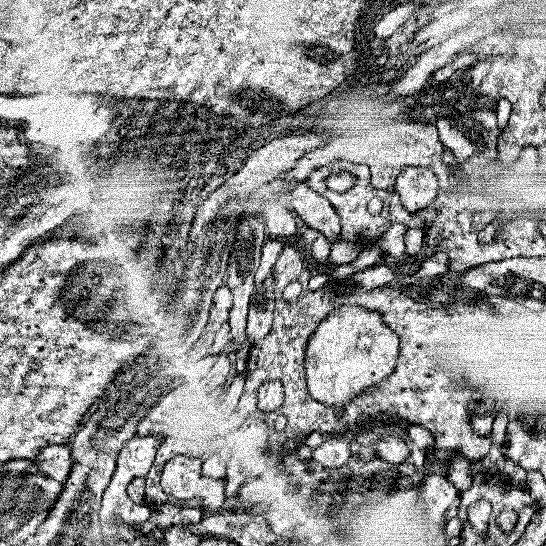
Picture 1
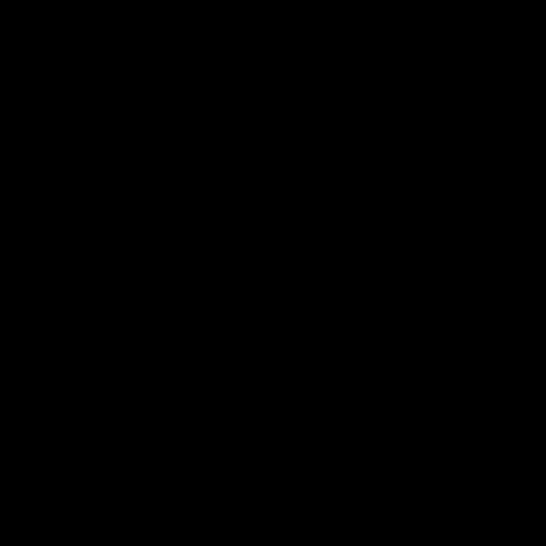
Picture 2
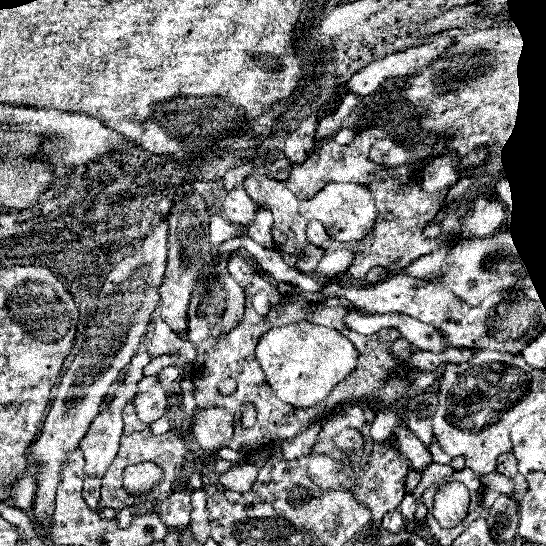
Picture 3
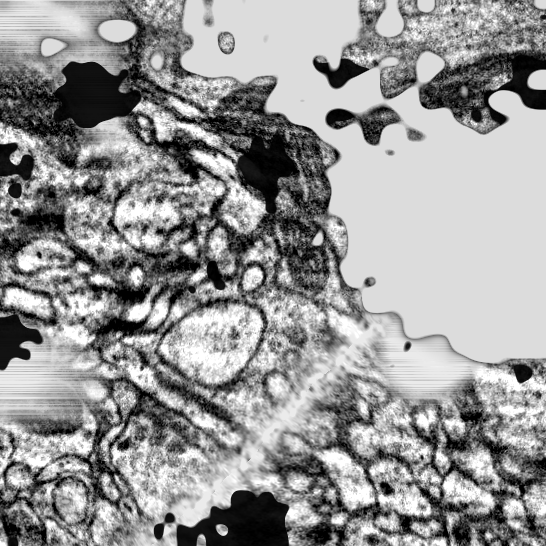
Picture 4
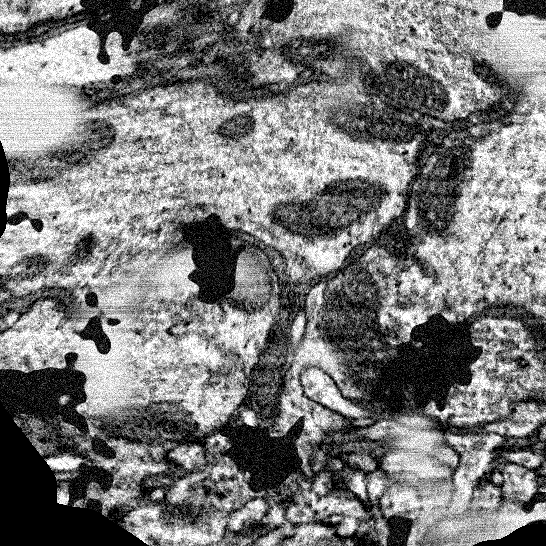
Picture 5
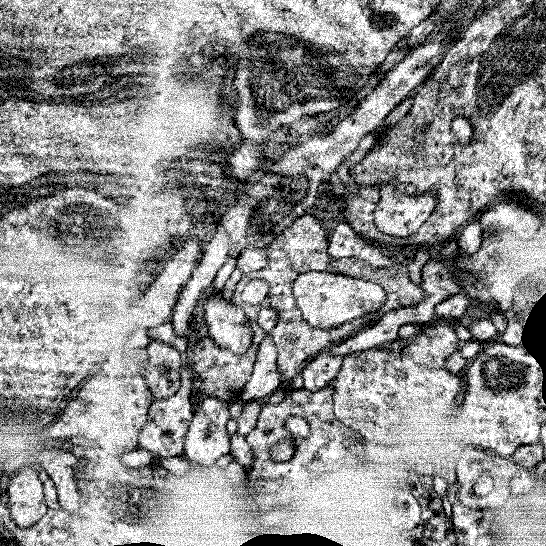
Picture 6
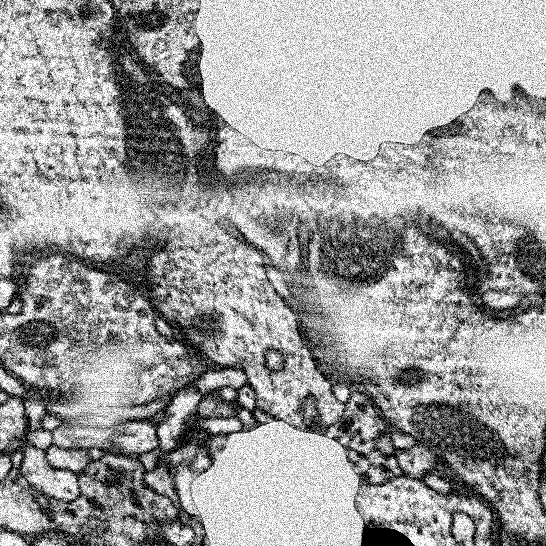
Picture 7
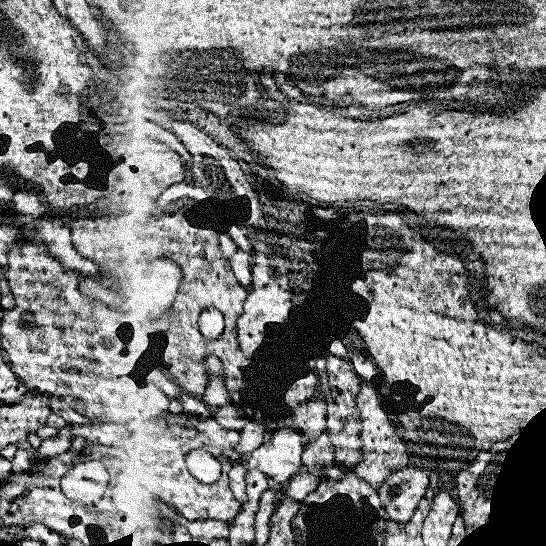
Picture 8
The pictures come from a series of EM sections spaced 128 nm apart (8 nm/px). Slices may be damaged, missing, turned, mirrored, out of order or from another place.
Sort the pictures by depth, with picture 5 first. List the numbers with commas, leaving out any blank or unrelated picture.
5, 7, 8, 6, 4, 3, 1

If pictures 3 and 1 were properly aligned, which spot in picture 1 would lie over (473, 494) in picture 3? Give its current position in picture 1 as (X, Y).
(531, 516)

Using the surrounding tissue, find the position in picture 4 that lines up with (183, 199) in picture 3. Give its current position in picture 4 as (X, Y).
(320, 183)

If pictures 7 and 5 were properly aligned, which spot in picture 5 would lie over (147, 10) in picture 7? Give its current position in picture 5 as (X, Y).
(472, 53)

